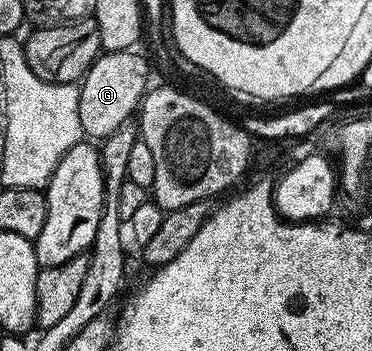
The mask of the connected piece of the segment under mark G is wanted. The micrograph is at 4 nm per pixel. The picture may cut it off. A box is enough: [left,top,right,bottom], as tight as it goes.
[79,51,144,142]

